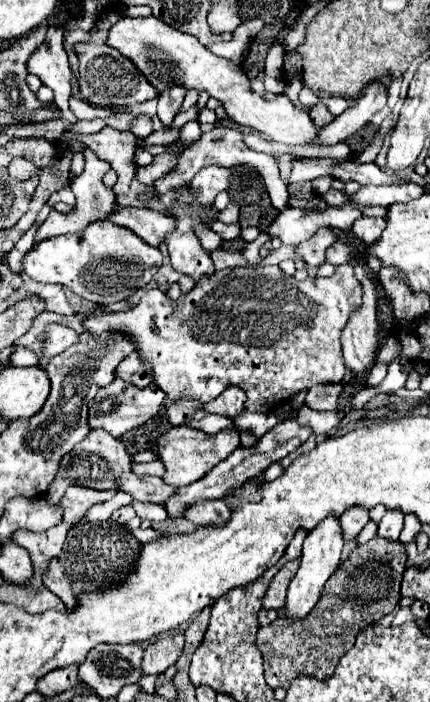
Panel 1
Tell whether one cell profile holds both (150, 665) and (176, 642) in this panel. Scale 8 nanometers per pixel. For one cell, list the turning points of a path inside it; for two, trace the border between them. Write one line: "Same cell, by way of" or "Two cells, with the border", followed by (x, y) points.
Same cell, by way of (163, 653)

